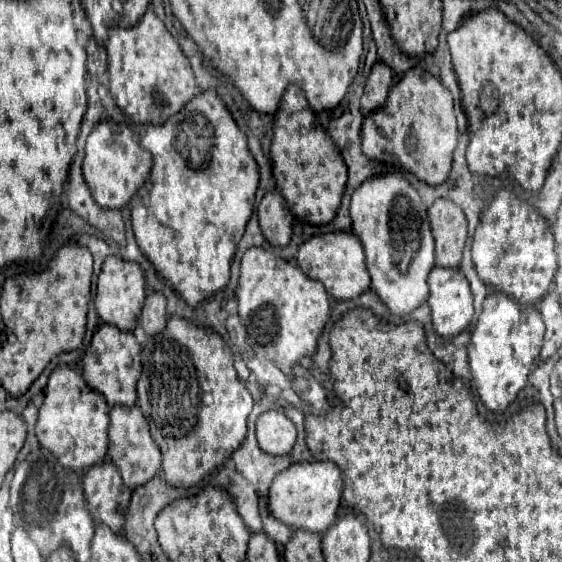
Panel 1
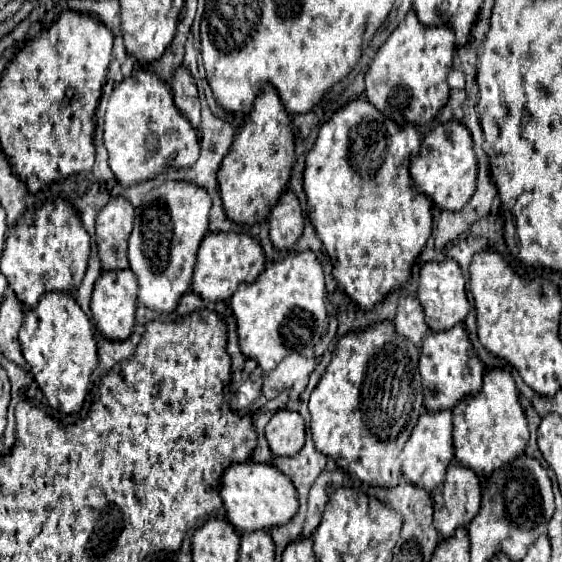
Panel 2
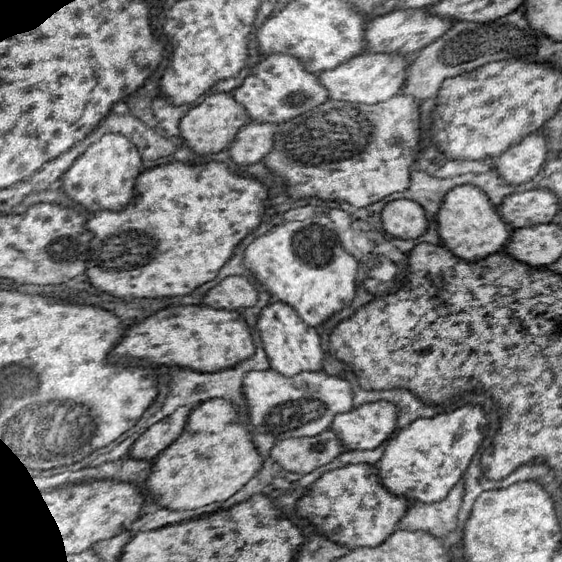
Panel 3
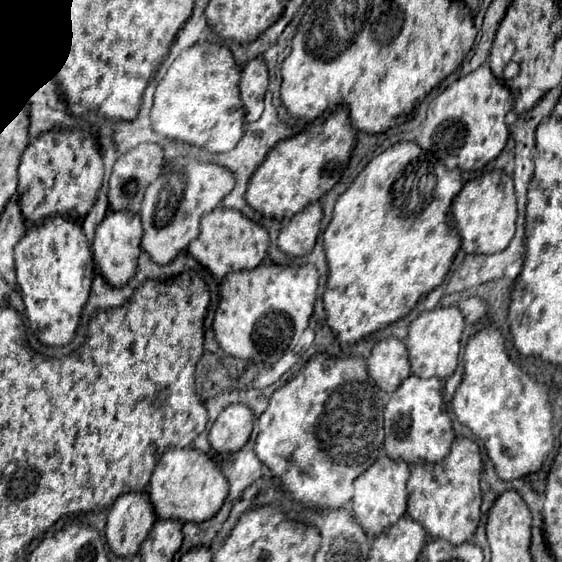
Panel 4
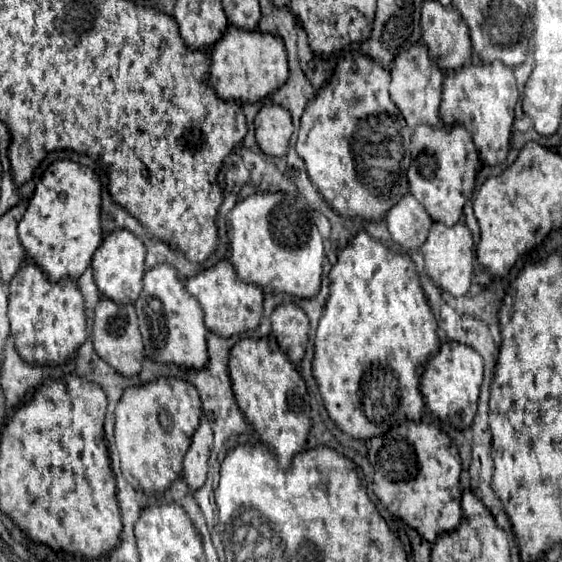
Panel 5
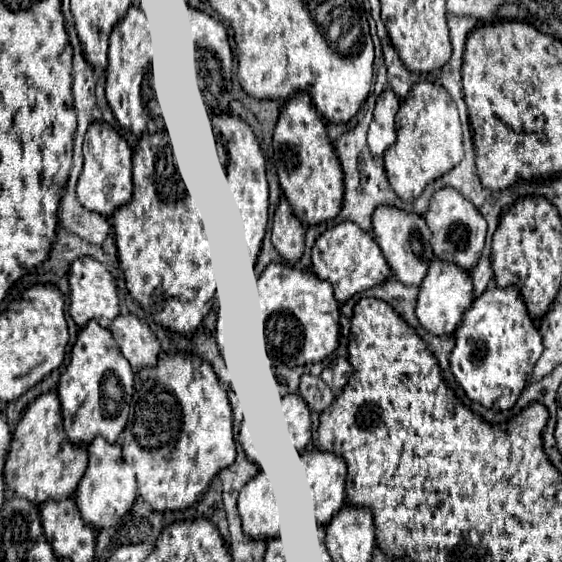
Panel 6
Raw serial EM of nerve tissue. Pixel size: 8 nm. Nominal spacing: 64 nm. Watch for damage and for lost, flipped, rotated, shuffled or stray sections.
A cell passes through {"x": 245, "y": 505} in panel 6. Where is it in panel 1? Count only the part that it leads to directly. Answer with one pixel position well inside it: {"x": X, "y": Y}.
{"x": 306, "y": 496}

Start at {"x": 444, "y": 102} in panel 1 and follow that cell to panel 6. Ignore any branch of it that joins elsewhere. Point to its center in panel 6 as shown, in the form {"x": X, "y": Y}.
{"x": 427, "y": 147}

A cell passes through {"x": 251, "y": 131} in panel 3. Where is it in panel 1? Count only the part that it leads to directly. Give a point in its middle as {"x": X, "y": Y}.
{"x": 153, "y": 315}

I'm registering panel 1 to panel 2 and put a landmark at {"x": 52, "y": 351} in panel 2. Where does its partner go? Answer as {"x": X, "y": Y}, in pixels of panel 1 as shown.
{"x": 509, "y": 351}

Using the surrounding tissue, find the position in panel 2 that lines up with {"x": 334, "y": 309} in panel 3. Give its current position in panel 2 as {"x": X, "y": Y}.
{"x": 237, "y": 328}

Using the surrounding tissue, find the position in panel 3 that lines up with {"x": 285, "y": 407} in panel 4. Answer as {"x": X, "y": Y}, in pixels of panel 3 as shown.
{"x": 358, "y": 187}

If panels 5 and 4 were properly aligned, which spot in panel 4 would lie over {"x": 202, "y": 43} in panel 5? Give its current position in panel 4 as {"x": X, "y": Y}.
{"x": 140, "y": 497}

